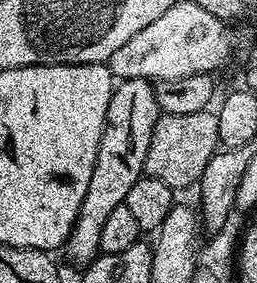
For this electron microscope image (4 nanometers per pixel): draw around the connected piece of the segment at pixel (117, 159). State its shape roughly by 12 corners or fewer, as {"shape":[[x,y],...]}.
{"shape":[[148,78],[112,88],[93,179],[65,246],[82,263],[144,176],[160,116]]}

